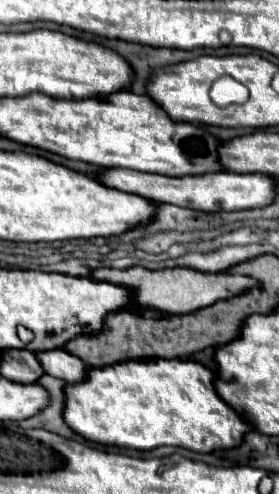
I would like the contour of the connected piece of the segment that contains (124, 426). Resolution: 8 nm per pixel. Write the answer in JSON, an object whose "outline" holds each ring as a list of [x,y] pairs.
{"outline":[[[128,360],[106,368],[90,368],[86,382],[66,386],[64,420],[80,436],[100,444],[126,446],[134,450],[178,446],[202,454],[230,450],[244,440],[246,432],[252,430],[250,422],[218,396],[214,388],[214,374],[192,360]]]}

